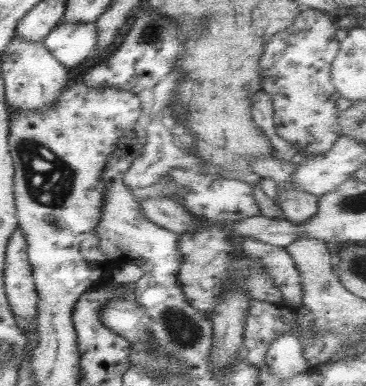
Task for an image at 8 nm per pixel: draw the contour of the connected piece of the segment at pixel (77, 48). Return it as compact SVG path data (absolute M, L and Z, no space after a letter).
M62 19L43 39L43 44L58 61L70 69L76 69L90 57L97 44L96 21L72 24Z

